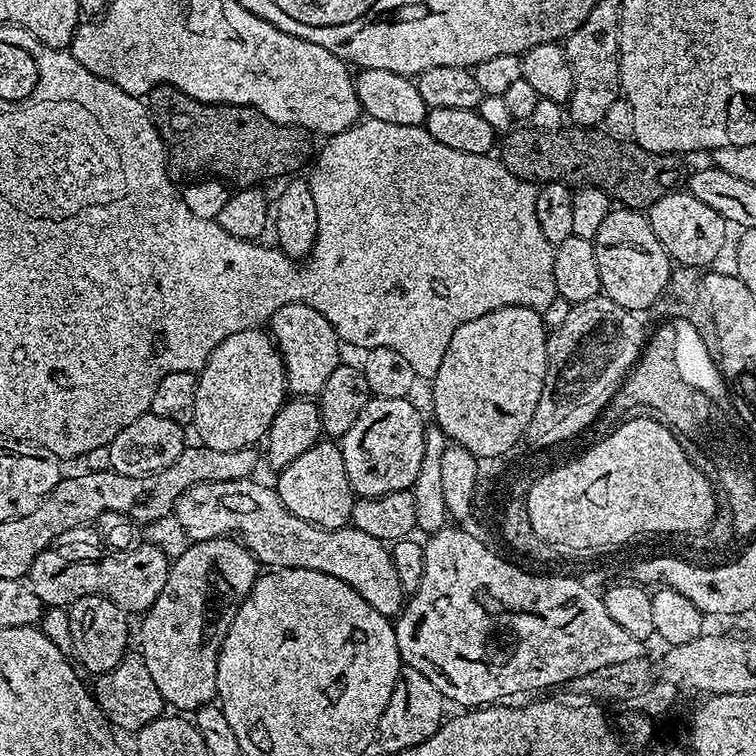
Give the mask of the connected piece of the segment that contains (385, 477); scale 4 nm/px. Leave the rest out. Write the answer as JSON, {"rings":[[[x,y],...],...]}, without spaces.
{"rings":[[[381,396],[369,400],[366,410],[358,414],[358,422],[354,422],[339,441],[348,481],[357,497],[407,492],[418,478],[426,421],[412,402],[408,398]]]}

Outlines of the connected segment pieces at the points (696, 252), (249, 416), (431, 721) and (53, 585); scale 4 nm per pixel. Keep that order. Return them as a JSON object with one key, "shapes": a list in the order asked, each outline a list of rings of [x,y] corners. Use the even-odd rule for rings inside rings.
{"shapes":[[[[686,190],[667,192],[646,209],[646,215],[658,242],[662,242],[669,257],[677,265],[704,270],[715,265],[712,263],[724,252],[724,243],[730,231],[728,221],[718,214],[718,210],[710,210],[710,206],[698,202],[698,198]]],[[[251,328],[250,330],[242,330],[238,334],[230,334],[223,342],[216,347],[213,352],[208,354],[208,360],[204,367],[200,369],[196,377],[196,393],[194,394],[194,418],[192,424],[196,432],[200,435],[199,443],[210,450],[242,450],[243,448],[251,448],[259,445],[267,437],[270,426],[274,422],[274,418],[278,414],[280,407],[286,402],[286,393],[288,392],[288,379],[284,373],[284,358],[276,348],[276,341],[272,339],[267,331],[260,328]]],[[[407,666],[401,667],[394,694],[390,694],[390,702],[386,702],[386,710],[382,710],[382,718],[378,722],[378,748],[384,752],[398,754],[402,750],[422,746],[422,742],[426,742],[426,738],[430,738],[444,723],[444,707],[444,695],[438,690],[438,686],[434,686],[434,682],[430,682],[430,678],[426,678],[426,674]]],[[[147,542],[138,545],[133,552],[108,554],[90,562],[64,564],[57,572],[48,572],[48,559],[50,560],[48,552],[38,554],[30,566],[26,580],[41,605],[48,607],[49,604],[50,607],[61,610],[78,602],[78,598],[105,596],[124,612],[143,614],[154,606],[158,594],[162,594],[162,586],[166,586],[170,567],[170,557],[157,544]]]]}

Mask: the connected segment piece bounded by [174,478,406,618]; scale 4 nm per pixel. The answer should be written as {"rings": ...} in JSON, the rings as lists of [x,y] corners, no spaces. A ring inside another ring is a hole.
{"rings":[[[256,478],[247,480],[207,480],[201,484],[190,486],[178,498],[174,514],[178,522],[182,522],[182,530],[186,530],[189,541],[213,540],[219,536],[231,536],[239,538],[252,555],[256,557],[261,565],[269,569],[293,568],[294,570],[318,570],[318,574],[330,574],[330,578],[338,578],[346,582],[378,614],[389,618],[400,615],[405,603],[406,593],[402,582],[398,582],[398,573],[394,570],[394,562],[389,545],[383,540],[373,538],[371,534],[362,534],[362,530],[354,527],[347,528],[319,528],[316,524],[306,522],[290,510],[282,502],[282,498],[276,493],[275,487],[259,484]]]}

